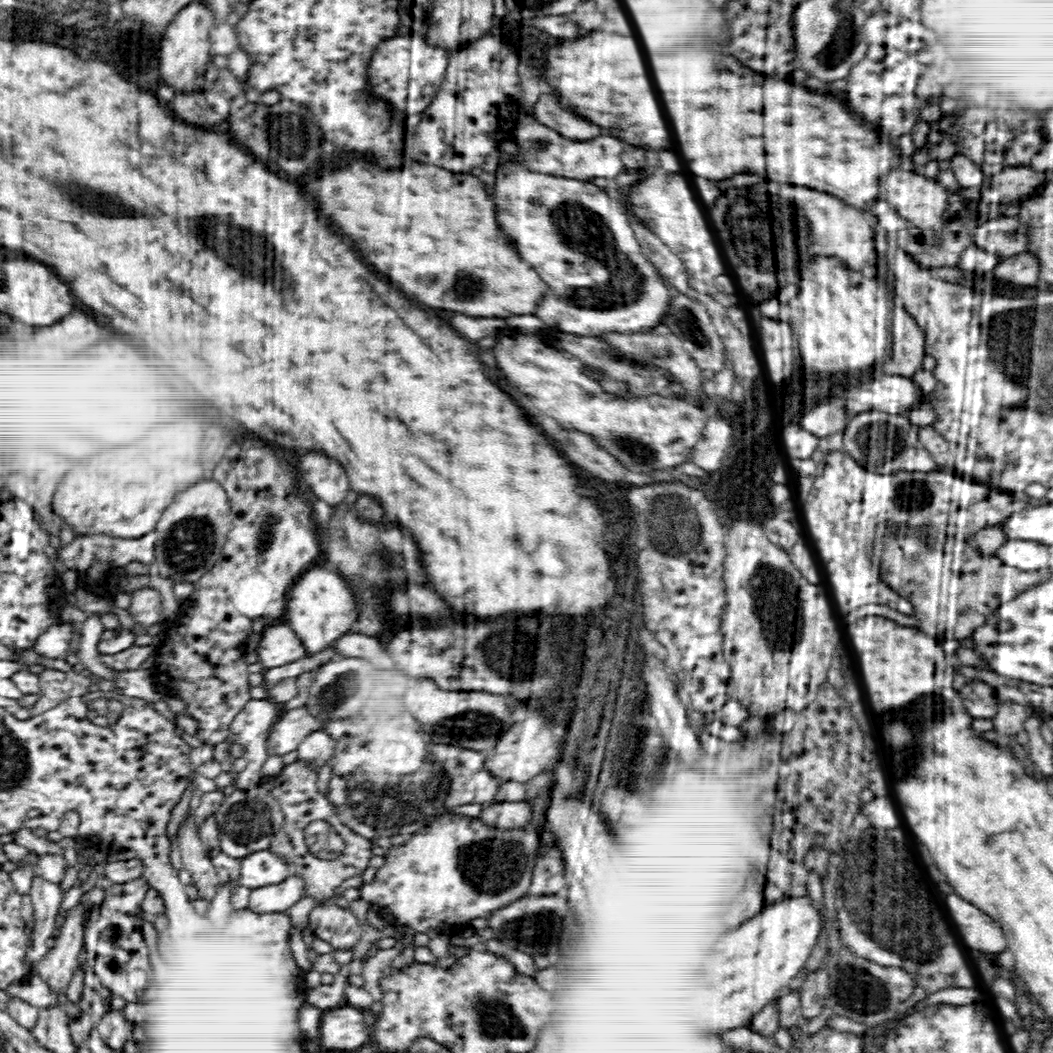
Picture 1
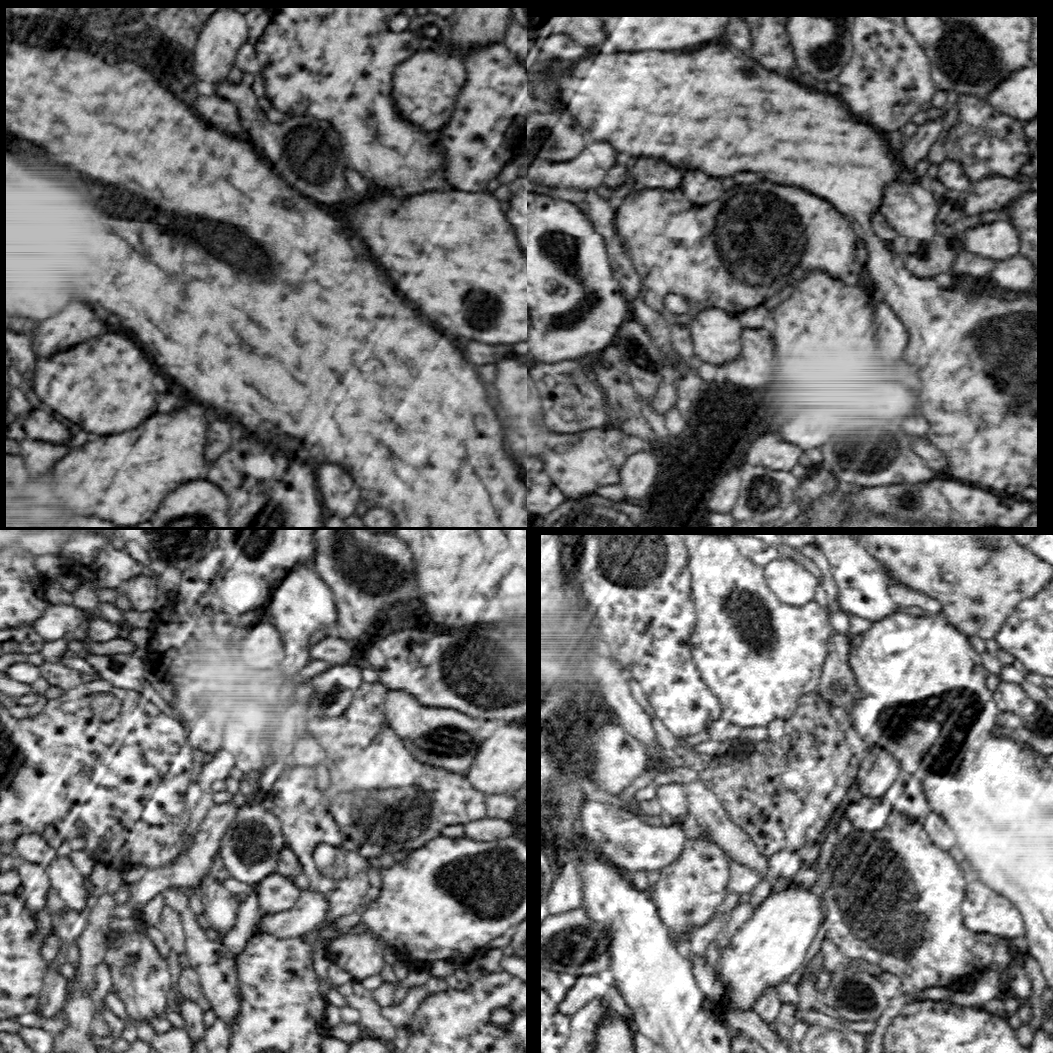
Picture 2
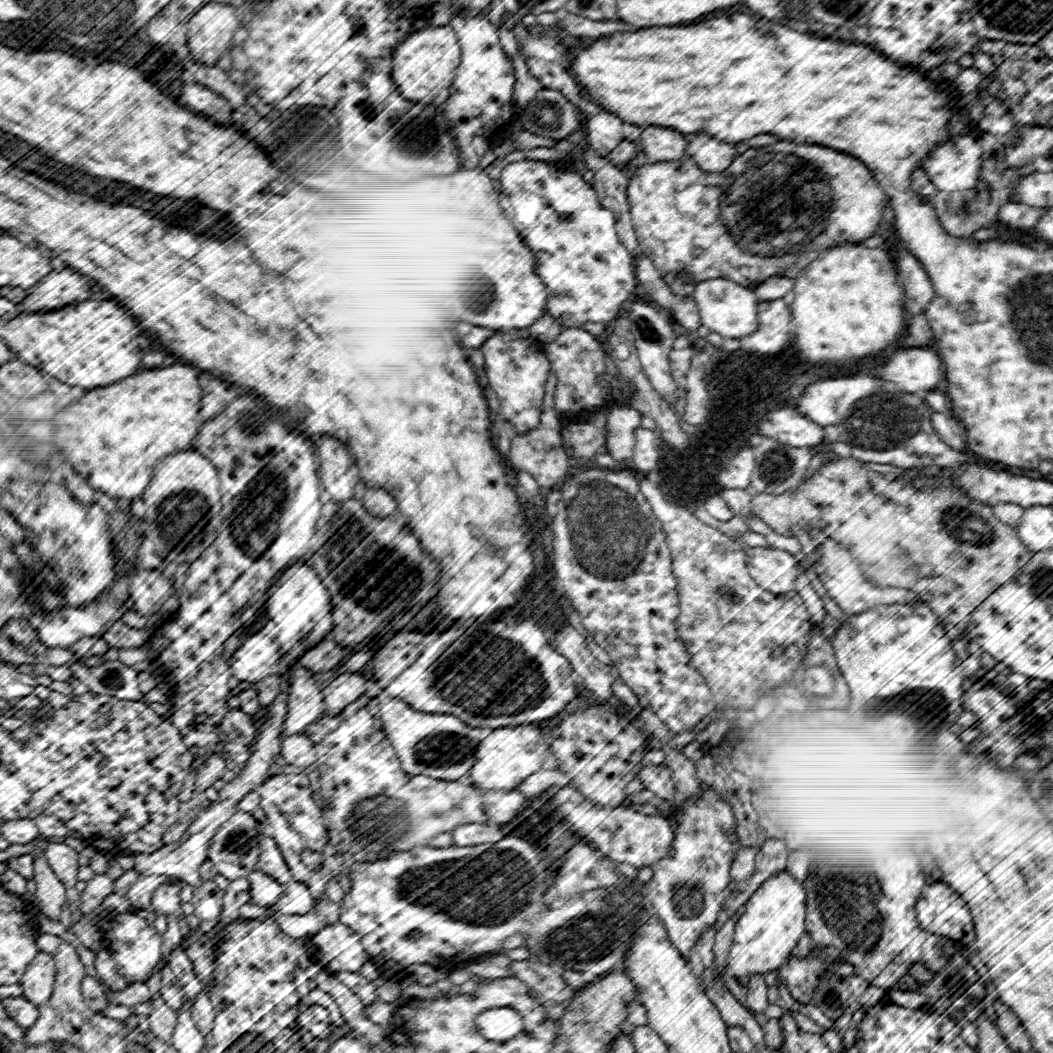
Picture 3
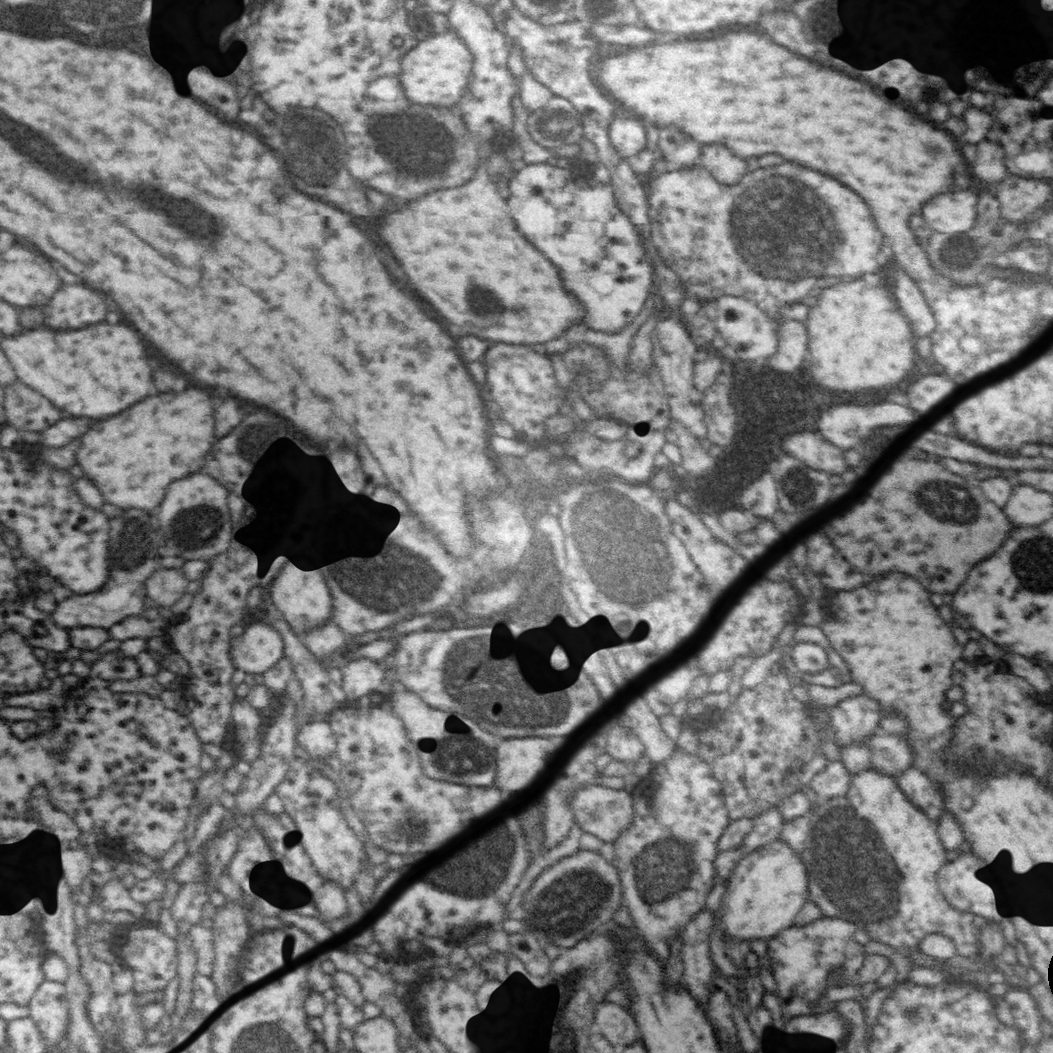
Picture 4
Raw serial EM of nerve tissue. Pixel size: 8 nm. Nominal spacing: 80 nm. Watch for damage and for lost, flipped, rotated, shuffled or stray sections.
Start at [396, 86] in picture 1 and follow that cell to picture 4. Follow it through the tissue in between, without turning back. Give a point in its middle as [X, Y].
[438, 71]

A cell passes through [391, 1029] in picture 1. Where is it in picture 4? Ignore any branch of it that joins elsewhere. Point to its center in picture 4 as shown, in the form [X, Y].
[452, 1012]

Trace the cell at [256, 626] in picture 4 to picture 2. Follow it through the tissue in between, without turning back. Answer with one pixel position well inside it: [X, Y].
[263, 649]

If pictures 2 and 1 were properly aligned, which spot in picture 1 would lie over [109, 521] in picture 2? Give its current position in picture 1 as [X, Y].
[118, 530]

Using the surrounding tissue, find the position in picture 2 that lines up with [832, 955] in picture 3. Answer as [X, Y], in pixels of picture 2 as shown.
[858, 951]

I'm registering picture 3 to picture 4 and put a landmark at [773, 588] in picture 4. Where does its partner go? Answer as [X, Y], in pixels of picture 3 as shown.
[786, 609]

